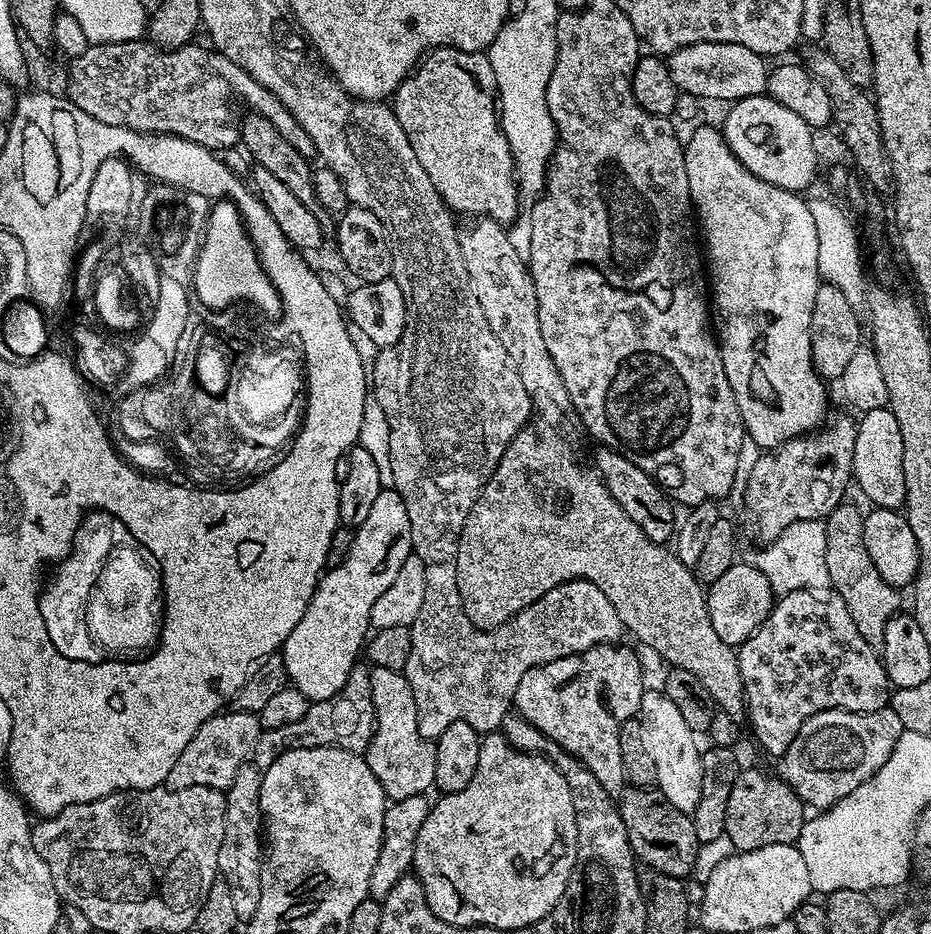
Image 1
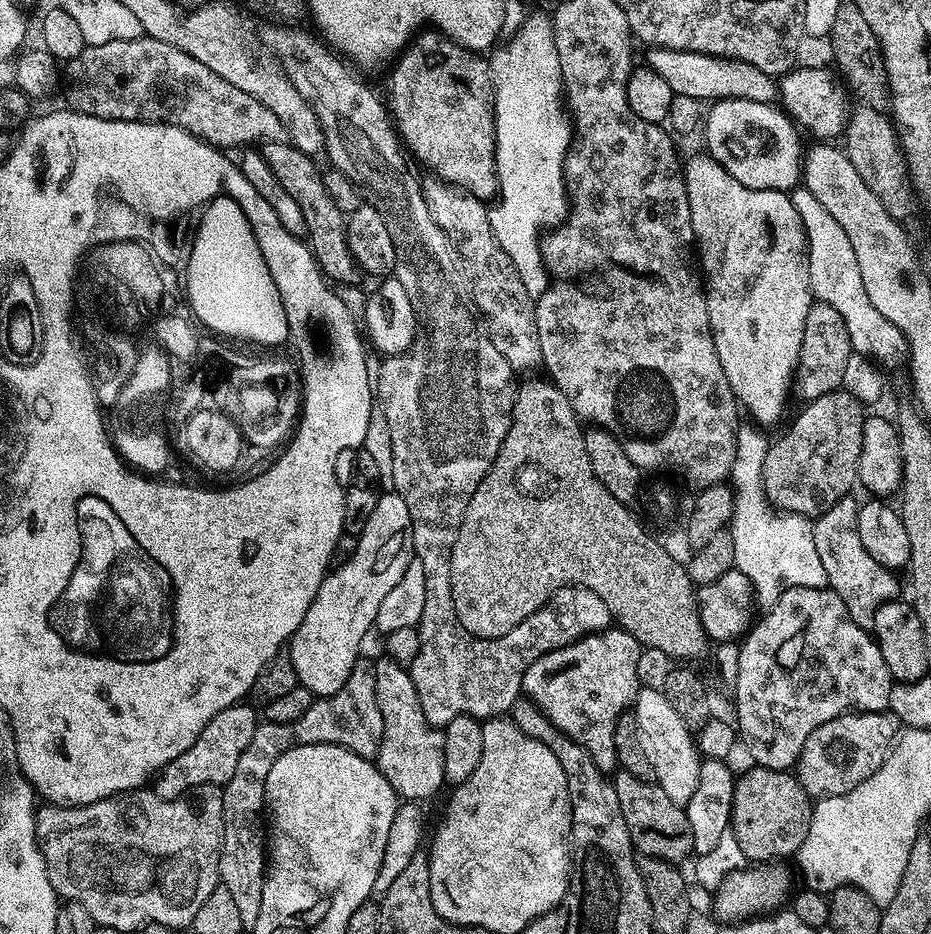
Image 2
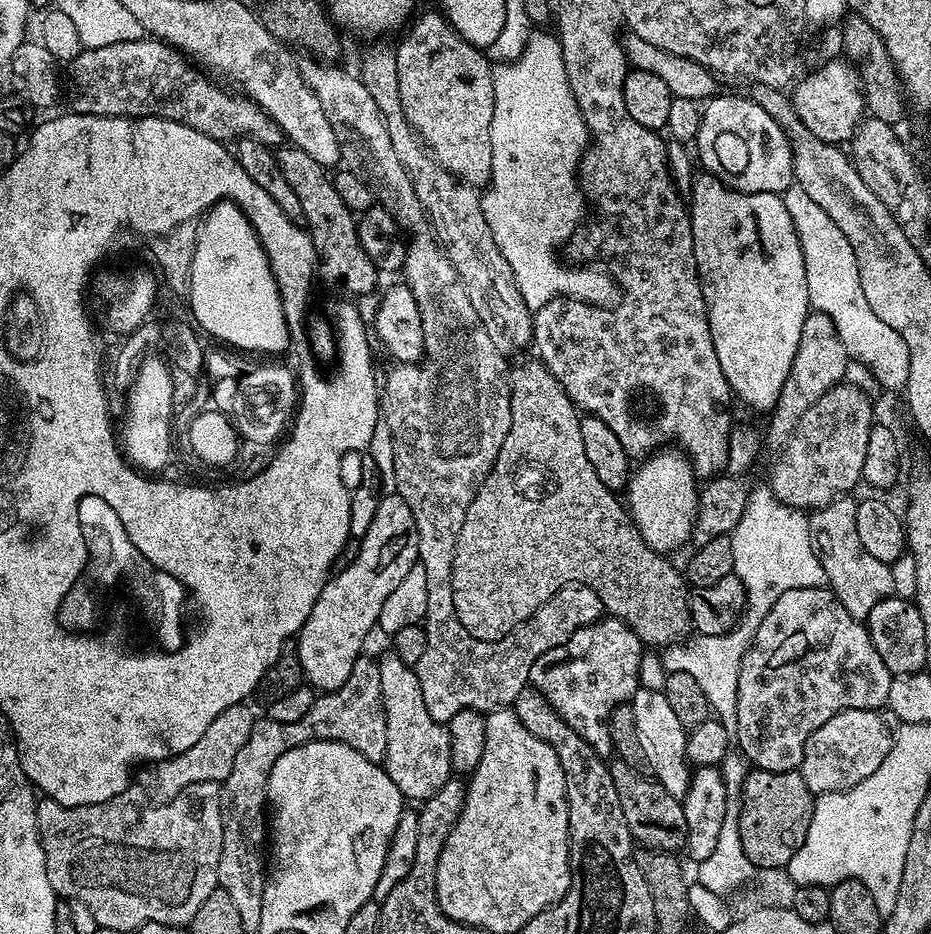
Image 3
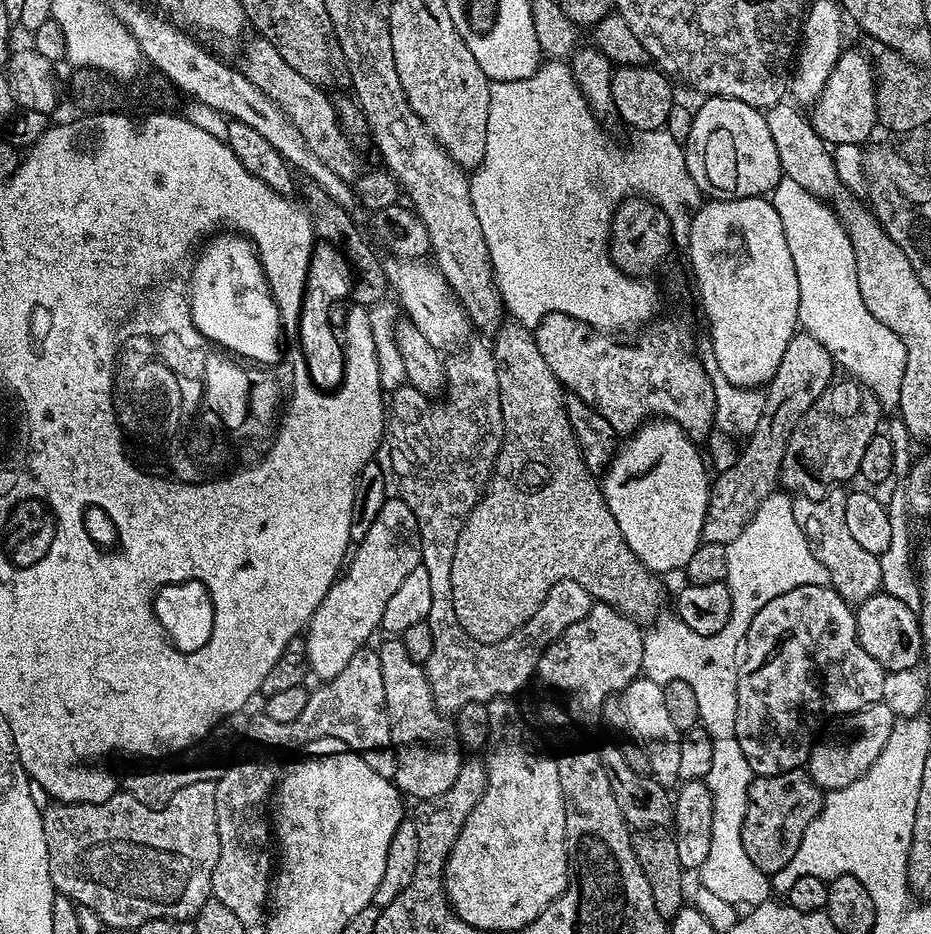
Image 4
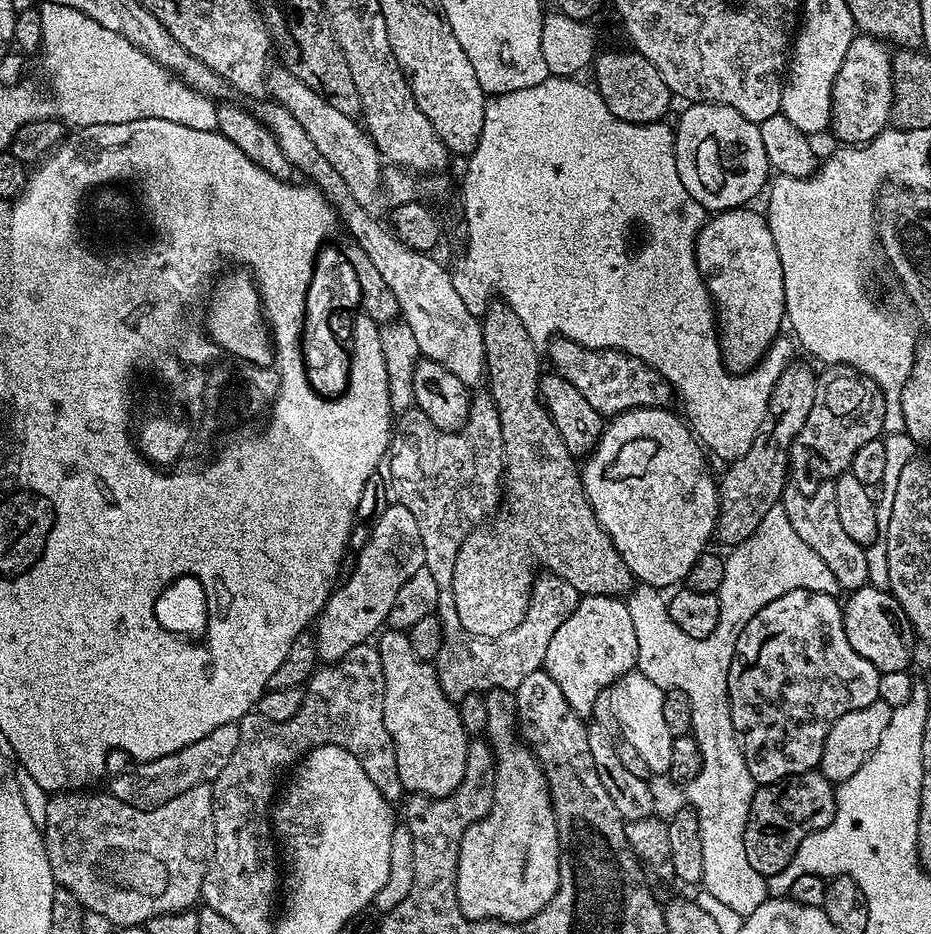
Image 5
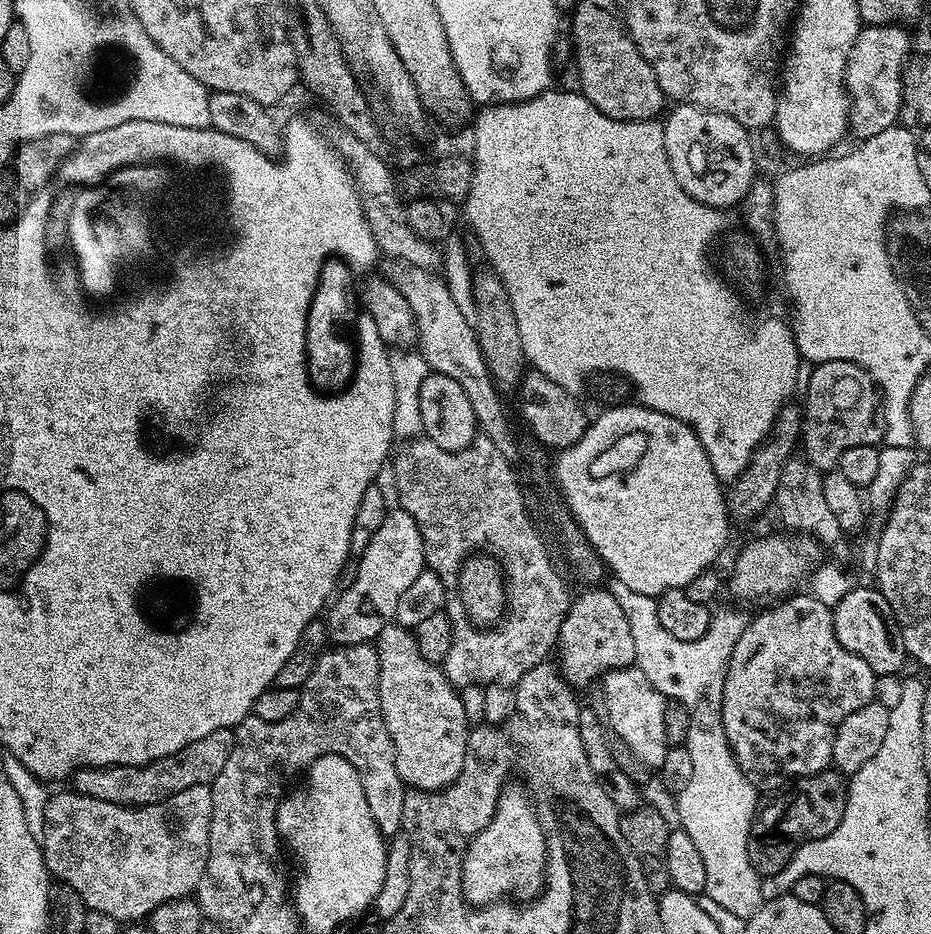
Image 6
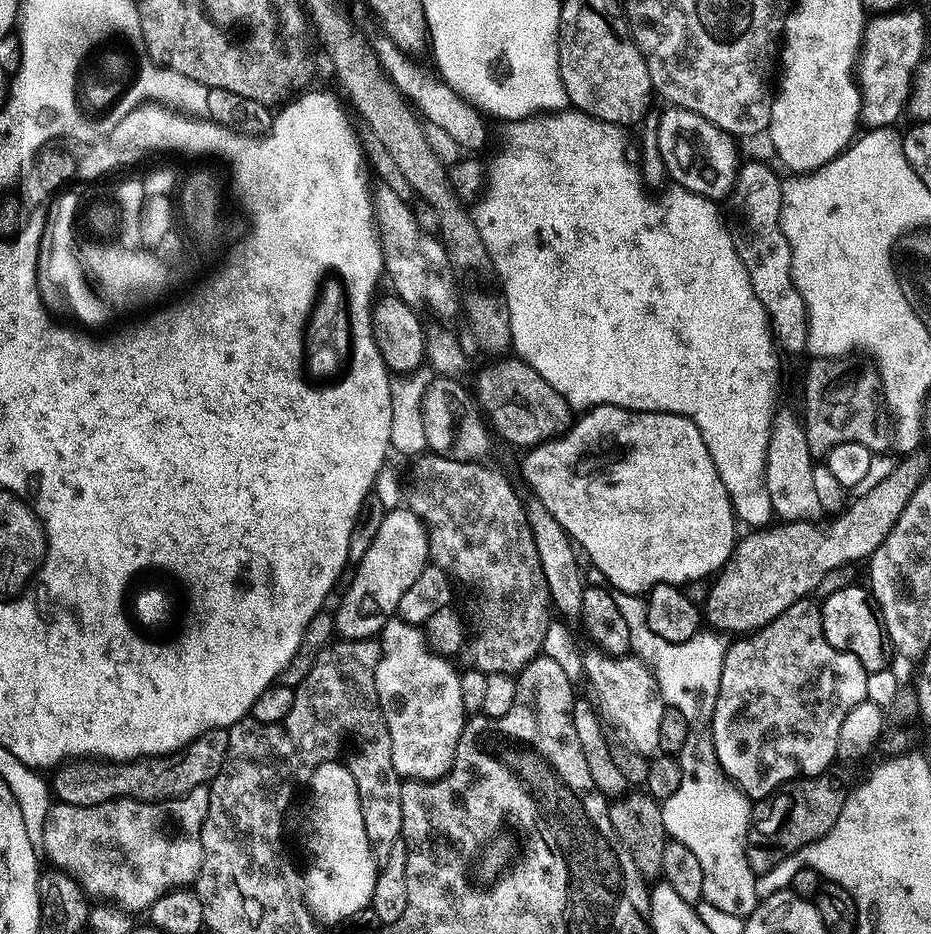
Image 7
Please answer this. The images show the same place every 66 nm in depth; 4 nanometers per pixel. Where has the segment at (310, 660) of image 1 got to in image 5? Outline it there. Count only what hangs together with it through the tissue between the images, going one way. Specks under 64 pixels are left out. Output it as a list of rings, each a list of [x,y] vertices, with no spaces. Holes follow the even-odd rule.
[[[392,502],[387,508],[388,505],[372,524],[372,532],[368,535],[366,546],[359,549],[357,556],[360,557],[348,581],[333,591],[315,621],[316,650],[321,661],[335,662],[354,650],[354,646],[369,643],[385,627],[390,606],[394,606],[394,598],[398,590],[402,590],[406,578],[424,567],[422,534],[418,534],[414,514],[398,502]]]

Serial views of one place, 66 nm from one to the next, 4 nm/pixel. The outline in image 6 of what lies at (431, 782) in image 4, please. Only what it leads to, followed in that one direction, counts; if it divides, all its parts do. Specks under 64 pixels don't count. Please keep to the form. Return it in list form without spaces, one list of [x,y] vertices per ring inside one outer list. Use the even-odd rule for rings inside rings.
[[[387,624],[376,636],[374,647],[380,667],[382,714],[386,730],[390,730],[390,738],[394,742],[398,774],[412,790],[434,792],[437,788],[445,788],[447,784],[454,782],[454,778],[458,778],[468,745],[470,722],[466,718],[466,710],[462,710],[459,691],[448,681],[440,664],[430,662],[422,656],[415,635],[401,624]]]

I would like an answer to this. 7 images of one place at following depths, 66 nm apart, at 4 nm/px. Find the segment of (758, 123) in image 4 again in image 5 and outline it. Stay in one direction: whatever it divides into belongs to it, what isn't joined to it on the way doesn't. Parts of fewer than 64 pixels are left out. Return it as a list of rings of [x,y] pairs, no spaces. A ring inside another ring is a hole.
[[[692,102],[680,116],[680,121],[674,124],[676,133],[676,161],[678,162],[678,174],[682,178],[682,186],[692,195],[701,206],[709,213],[726,212],[730,208],[745,207],[756,195],[765,191],[770,180],[770,167],[766,154],[766,147],[763,146],[760,125],[742,118],[738,110],[734,110],[725,104],[702,104]],[[696,134],[728,134],[724,140],[730,138],[730,160],[738,160],[736,174],[726,174],[726,182],[722,184],[716,194],[716,184],[712,184],[712,174],[702,174],[702,164],[696,164]]]

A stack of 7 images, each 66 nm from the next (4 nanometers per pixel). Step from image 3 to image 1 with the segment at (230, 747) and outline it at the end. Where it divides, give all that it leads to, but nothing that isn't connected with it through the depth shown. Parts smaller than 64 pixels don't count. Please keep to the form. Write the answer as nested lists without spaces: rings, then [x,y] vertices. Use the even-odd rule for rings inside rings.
[[[221,710],[211,716],[202,726],[198,726],[198,734],[190,738],[186,750],[178,754],[178,762],[170,769],[166,784],[170,788],[185,788],[186,786],[210,786],[227,790],[238,775],[238,766],[248,760],[258,742],[262,725],[259,715],[255,712],[237,712]]]

